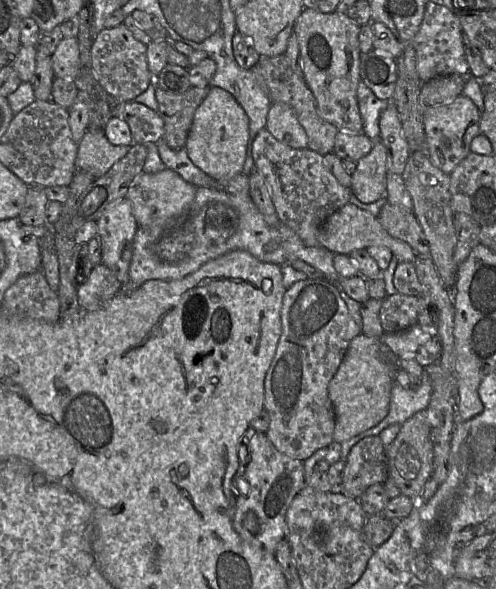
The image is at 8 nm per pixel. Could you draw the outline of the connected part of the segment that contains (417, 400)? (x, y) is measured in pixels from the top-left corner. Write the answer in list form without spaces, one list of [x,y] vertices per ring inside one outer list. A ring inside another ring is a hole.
[[[425,371],[421,377],[421,384],[418,386],[404,388],[394,381],[387,416],[373,428],[341,443],[341,460],[347,461],[353,446],[363,438],[379,435],[385,428],[392,424],[402,425],[416,413],[427,410],[431,396],[432,384]]]

